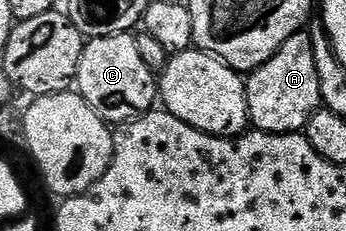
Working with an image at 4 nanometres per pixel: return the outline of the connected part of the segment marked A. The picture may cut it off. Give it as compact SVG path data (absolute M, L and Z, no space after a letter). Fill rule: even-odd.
M306 31L293 34L269 62L250 73L247 86L247 115L250 123L260 132L285 134L302 133L309 118L319 111L323 99L321 85L317 83L317 65L313 62L313 42Z

